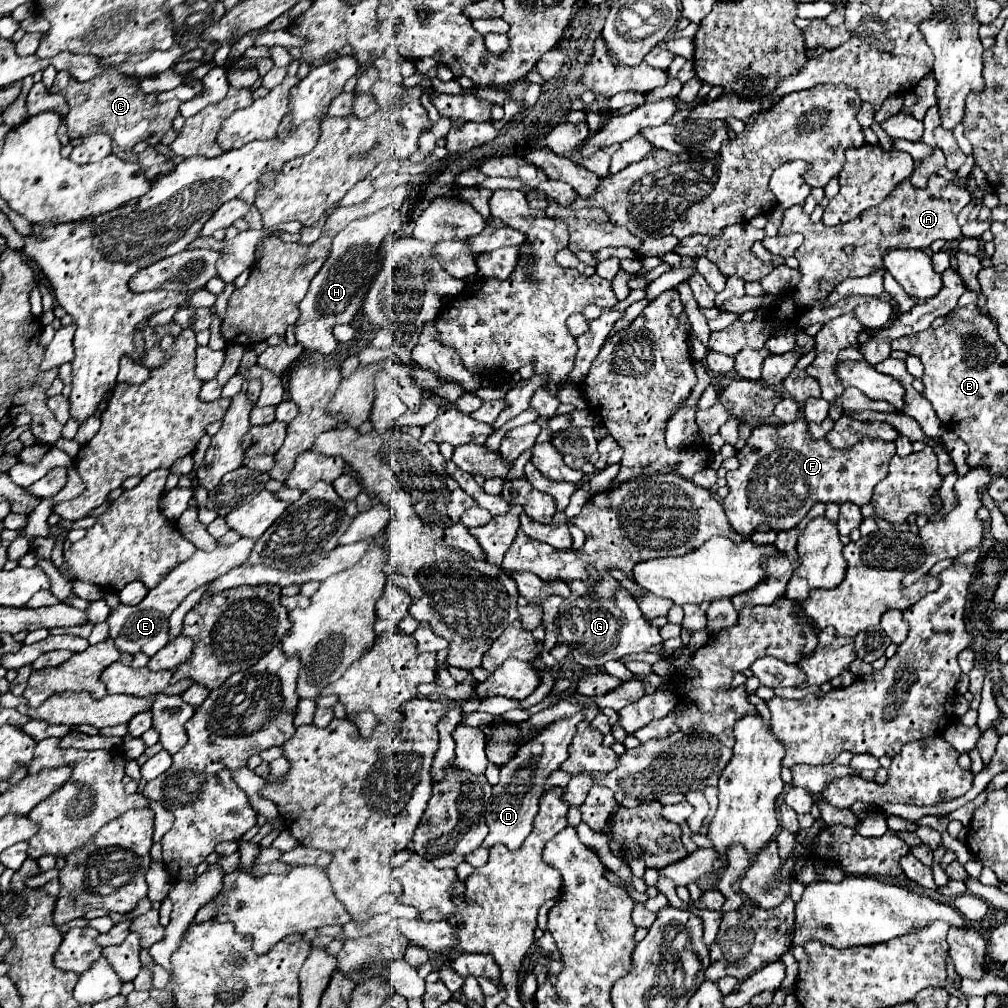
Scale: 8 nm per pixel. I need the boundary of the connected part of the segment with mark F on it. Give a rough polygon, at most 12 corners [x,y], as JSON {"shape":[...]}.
{"shape":[[802,418],[762,424],[726,474],[746,538],[816,502],[868,504],[894,442],[836,450]]}

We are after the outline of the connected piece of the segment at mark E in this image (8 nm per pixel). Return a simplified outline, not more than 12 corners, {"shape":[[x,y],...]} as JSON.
{"shape":[[256,540],[196,550],[136,606],[108,616],[122,652],[154,656],[198,586],[240,566]]}

